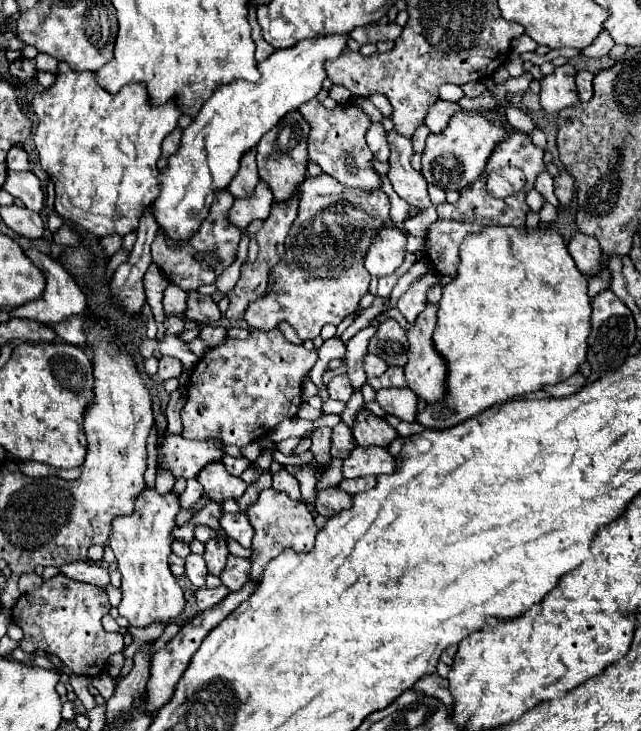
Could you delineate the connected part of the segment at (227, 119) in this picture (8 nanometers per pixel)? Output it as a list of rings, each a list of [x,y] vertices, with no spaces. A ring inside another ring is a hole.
[[[347,33],[301,39],[293,47],[277,49],[261,61],[257,65],[261,71],[257,83],[237,79],[213,91],[193,123],[183,131],[181,147],[169,159],[169,167],[161,171],[161,195],[155,199],[153,209],[159,227],[173,241],[185,241],[199,229],[209,213],[213,191],[229,185],[243,153],[257,147],[259,139],[275,127],[285,113],[315,99],[327,79],[325,61],[337,59],[347,49],[347,39]]]

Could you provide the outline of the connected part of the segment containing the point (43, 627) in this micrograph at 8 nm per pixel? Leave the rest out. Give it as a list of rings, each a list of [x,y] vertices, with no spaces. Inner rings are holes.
[[[59,573],[47,579],[41,589],[21,595],[13,607],[13,619],[25,633],[19,647],[23,651],[55,653],[75,675],[99,675],[103,673],[107,659],[125,647],[121,633],[109,633],[101,625],[101,617],[107,615],[109,609],[111,603],[103,587],[75,581]]]

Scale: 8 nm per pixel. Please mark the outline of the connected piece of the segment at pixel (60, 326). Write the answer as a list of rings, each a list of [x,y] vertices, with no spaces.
[[[83,315],[81,317],[73,317],[71,321],[63,321],[63,323],[57,323],[57,325],[51,325],[57,335],[73,345],[85,345],[85,333],[83,333]]]

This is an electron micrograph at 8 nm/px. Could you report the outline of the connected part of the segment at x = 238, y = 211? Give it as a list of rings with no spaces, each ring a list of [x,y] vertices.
[[[259,181],[255,191],[249,197],[237,199],[229,211],[229,221],[237,225],[239,229],[245,229],[255,219],[269,217],[269,209],[273,203],[273,193],[269,191],[269,185],[265,181]]]

